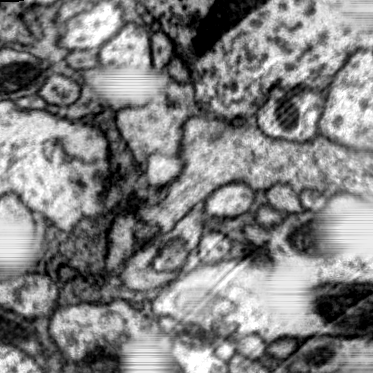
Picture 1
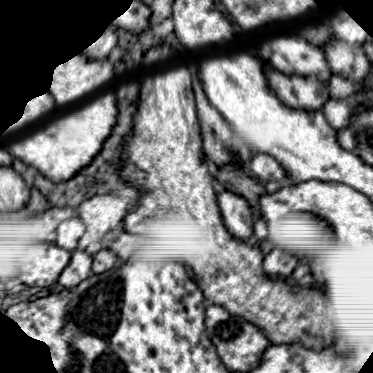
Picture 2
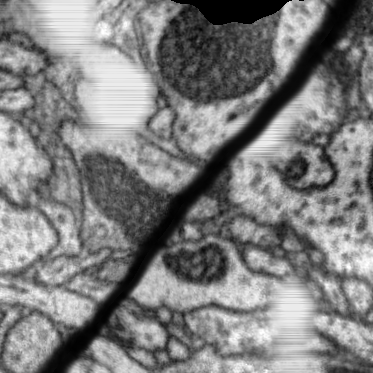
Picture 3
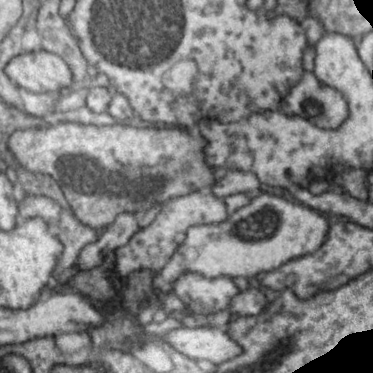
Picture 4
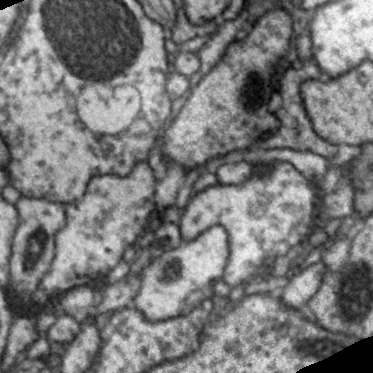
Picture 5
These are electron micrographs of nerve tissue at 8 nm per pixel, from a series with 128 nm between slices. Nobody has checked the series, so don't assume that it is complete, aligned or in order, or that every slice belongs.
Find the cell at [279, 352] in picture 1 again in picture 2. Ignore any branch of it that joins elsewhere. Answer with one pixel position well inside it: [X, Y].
[346, 138]

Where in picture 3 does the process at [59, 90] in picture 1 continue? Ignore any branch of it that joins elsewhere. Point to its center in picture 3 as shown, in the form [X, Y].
[12, 101]

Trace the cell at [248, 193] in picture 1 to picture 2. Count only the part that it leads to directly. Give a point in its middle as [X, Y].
[237, 215]

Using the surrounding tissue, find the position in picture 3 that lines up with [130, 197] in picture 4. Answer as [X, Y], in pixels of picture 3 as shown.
[139, 218]

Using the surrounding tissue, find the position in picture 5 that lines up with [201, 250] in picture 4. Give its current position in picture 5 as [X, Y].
[224, 241]

